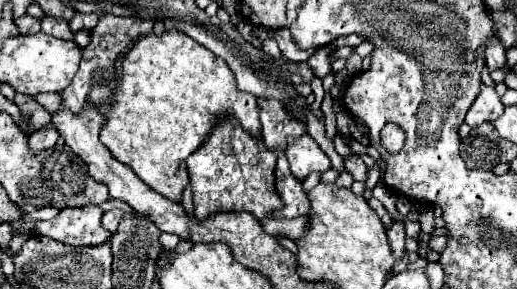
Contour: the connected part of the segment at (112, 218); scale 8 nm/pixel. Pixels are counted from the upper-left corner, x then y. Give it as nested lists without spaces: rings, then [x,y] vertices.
[[[113,208],[109,212],[103,214],[103,226],[109,230],[109,232],[117,232],[117,226],[119,226],[119,220],[123,216],[123,210],[119,208]]]

